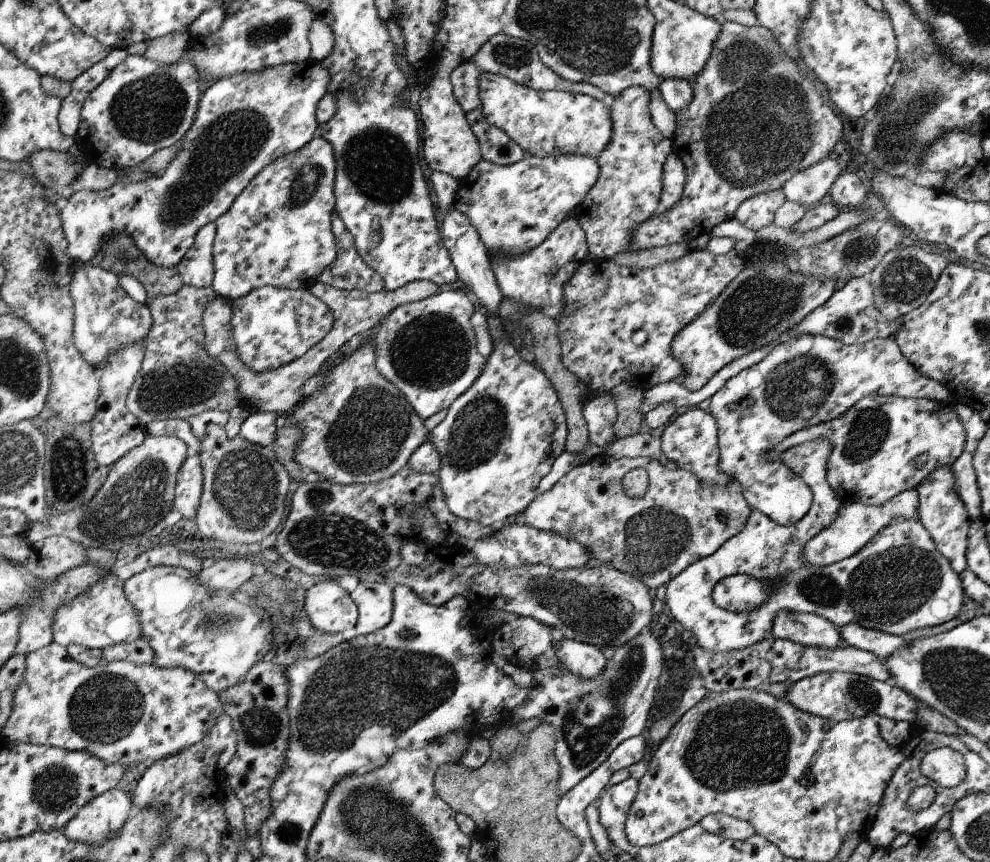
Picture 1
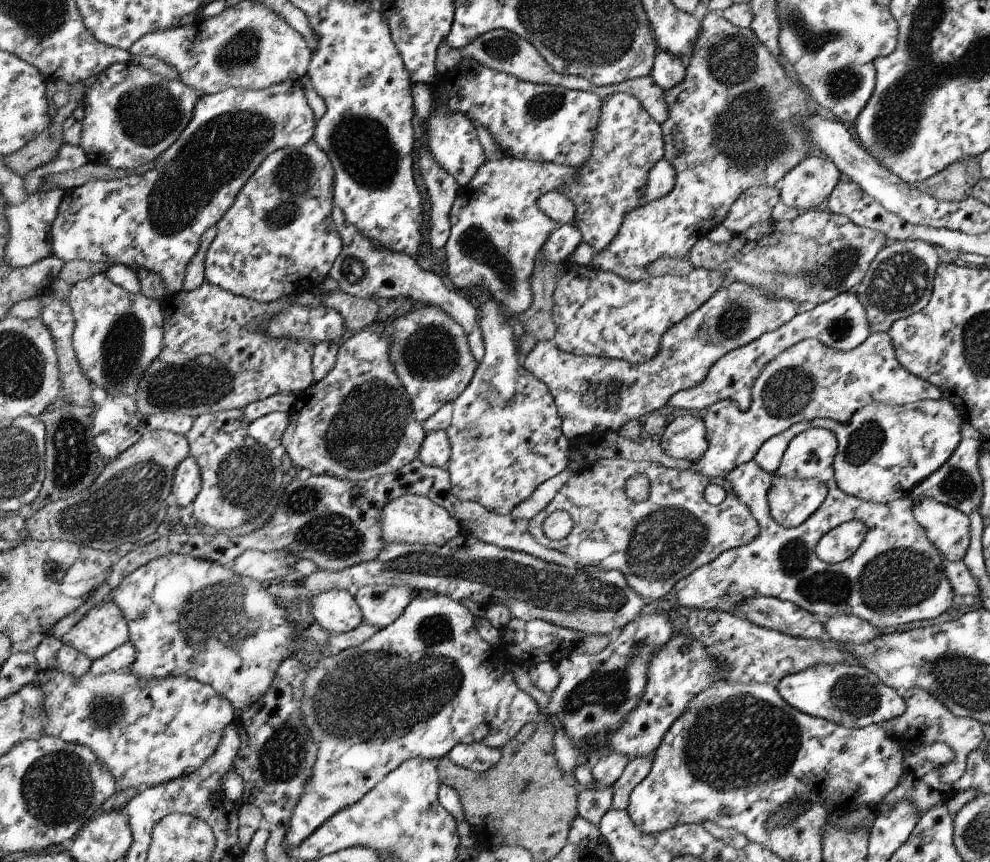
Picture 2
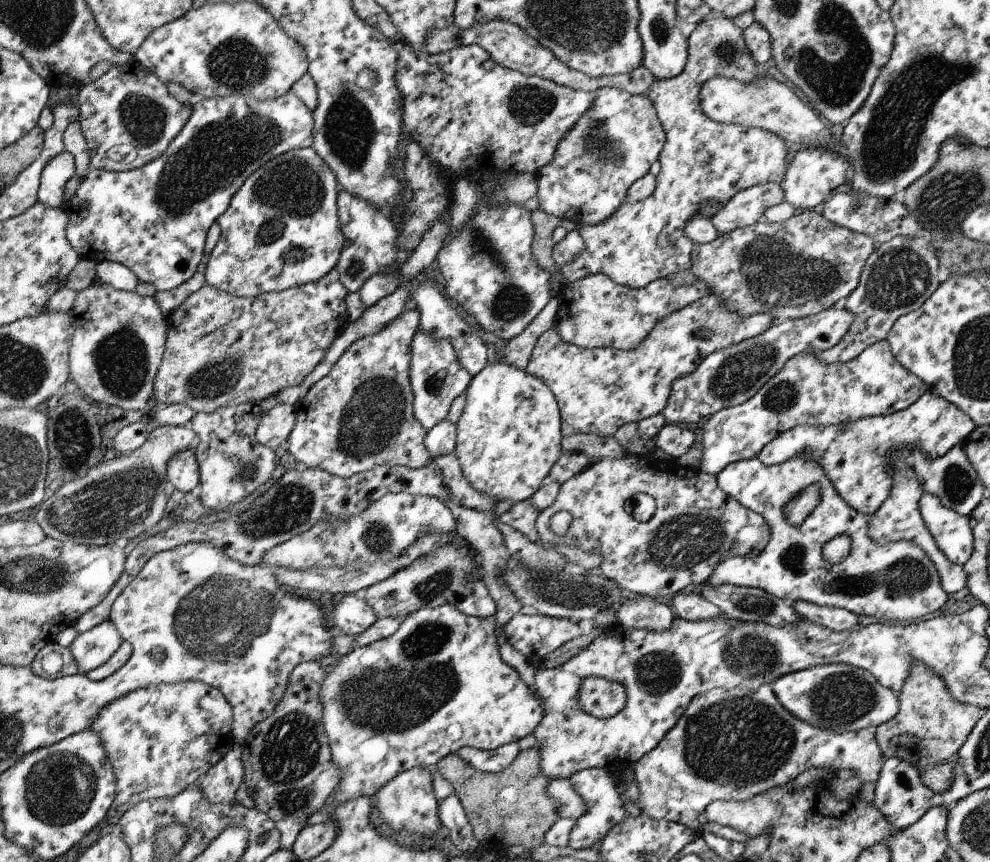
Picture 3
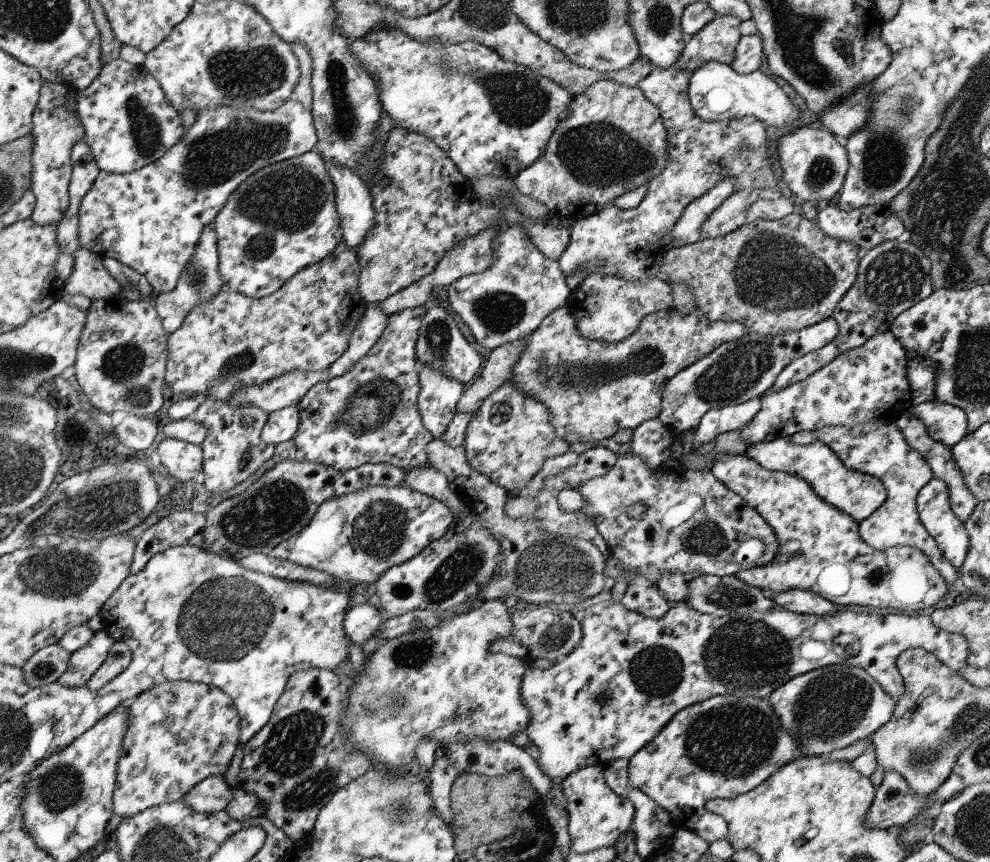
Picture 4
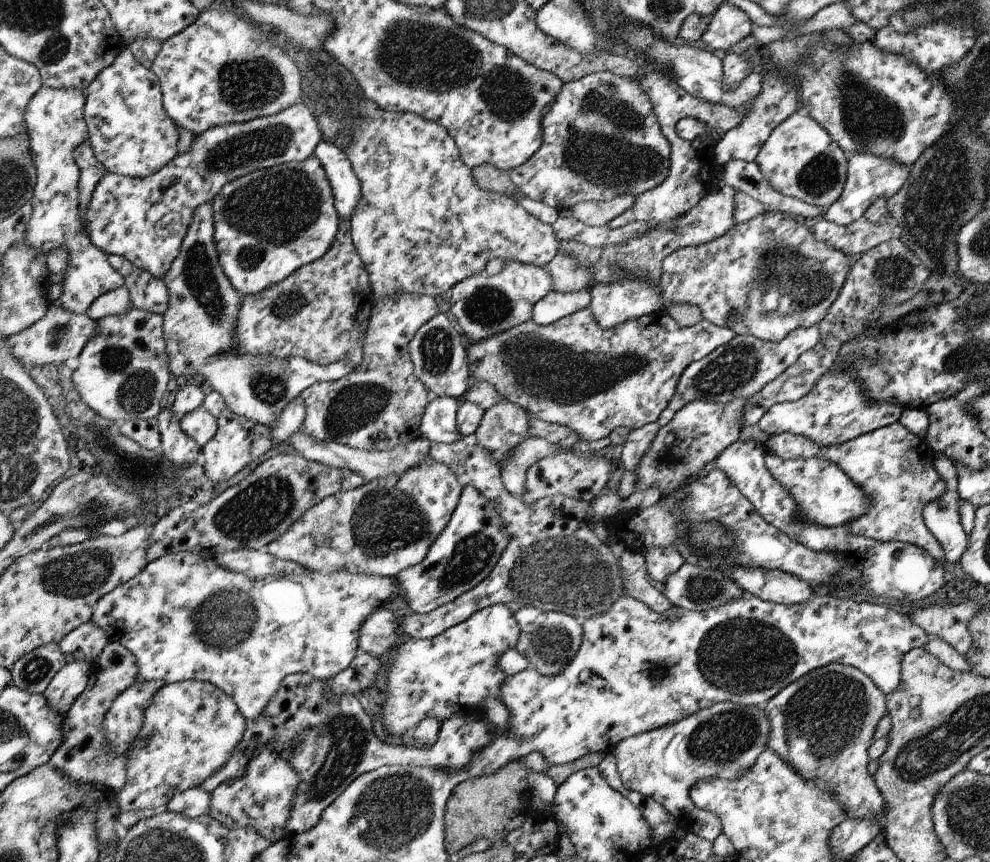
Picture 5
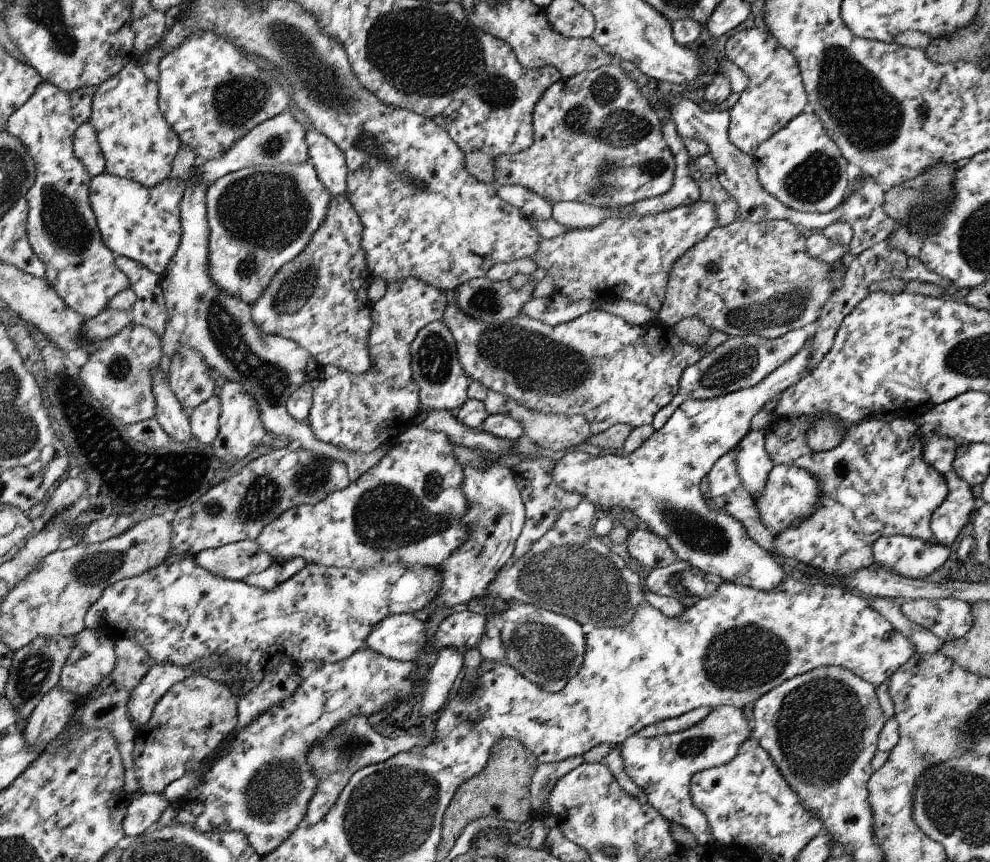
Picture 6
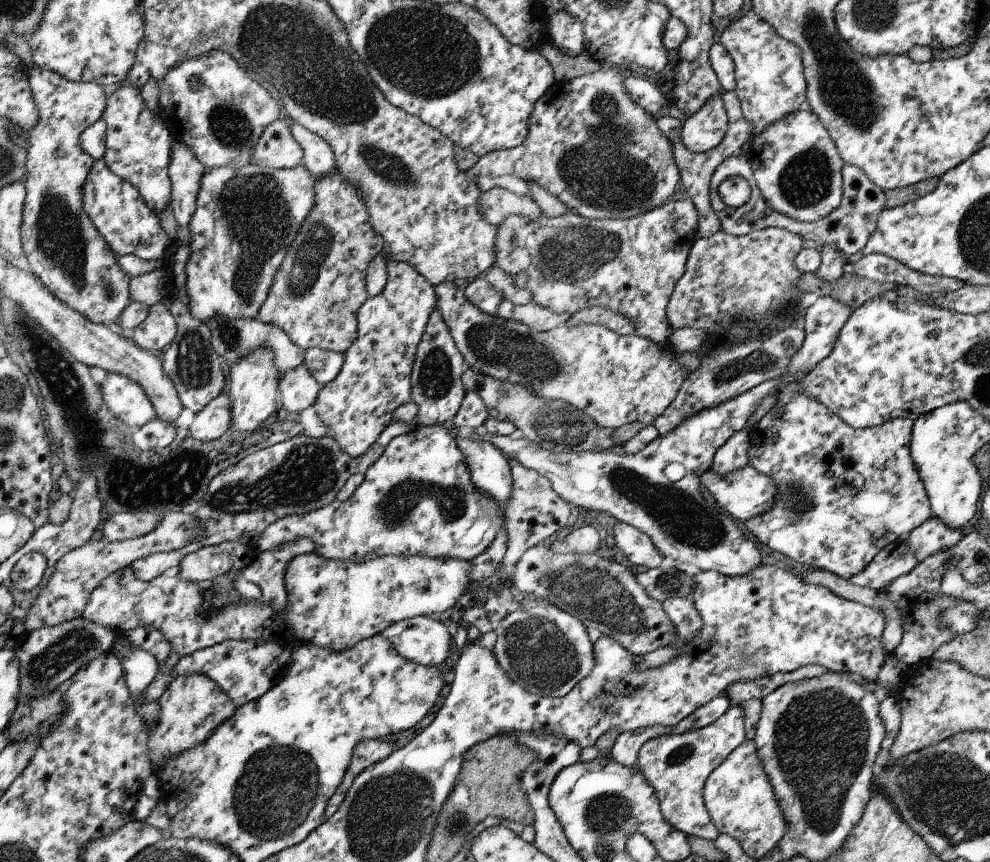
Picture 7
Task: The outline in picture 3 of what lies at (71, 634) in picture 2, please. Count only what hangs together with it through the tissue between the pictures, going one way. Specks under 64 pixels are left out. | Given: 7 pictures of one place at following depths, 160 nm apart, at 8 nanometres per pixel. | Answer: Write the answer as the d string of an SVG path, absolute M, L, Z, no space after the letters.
M101 621L97 626L78 634L71 645L71 652L77 673L85 675L109 660L119 645L122 637L111 621Z

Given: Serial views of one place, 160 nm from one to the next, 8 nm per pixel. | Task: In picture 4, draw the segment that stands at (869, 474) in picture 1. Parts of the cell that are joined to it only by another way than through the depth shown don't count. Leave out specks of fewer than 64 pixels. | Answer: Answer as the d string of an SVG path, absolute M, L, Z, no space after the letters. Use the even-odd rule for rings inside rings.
M935 400L911 406L911 412L925 425L927 434L952 447L966 435L966 416L959 408ZM775 438L749 445L744 452L768 471L781 471L802 478L823 502L850 515L856 523L865 521L886 500L886 489L878 479L847 470L838 455L823 443L794 445L788 438Z

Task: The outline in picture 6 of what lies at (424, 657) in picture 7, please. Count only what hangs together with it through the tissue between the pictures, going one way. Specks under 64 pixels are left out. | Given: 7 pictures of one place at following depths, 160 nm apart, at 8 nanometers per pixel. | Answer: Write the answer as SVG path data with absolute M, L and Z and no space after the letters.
M413 614L391 615L375 626L367 637L365 647L369 647L387 658L413 662L418 654L425 653L428 650L428 643L425 640L426 625L427 623L419 621L417 616Z

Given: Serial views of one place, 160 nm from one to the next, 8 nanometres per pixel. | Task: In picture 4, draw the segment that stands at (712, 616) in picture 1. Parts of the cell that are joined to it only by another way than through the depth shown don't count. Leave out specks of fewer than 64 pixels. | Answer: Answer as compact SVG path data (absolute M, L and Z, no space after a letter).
M745 452L736 455L717 453L712 458L709 470L719 482L762 515L763 520L774 529L780 544L780 554L770 565L737 573L735 577L741 582L773 593L790 588L810 590L837 606L857 604L871 608L890 608L892 612L908 615L909 612L917 613L918 610L935 606L939 598L948 592L944 578L935 570L925 553L909 545L895 545L883 550L870 547L858 533L858 523L850 515L823 502L802 478L781 471L768 471Z

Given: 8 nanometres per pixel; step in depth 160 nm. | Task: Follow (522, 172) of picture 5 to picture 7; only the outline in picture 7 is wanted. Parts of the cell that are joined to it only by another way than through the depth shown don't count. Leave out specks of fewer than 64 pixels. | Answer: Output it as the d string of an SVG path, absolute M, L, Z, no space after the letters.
M602 66L597 72L592 72L580 77L572 78L568 81L555 81L550 84L546 92L537 100L529 116L529 132L525 140L517 146L500 151L491 151L478 157L477 162L470 169L464 171L468 177L478 177L479 175L513 175L520 179L534 180L537 185L542 186L549 194L552 194L562 202L569 211L577 215L582 215L587 219L628 219L637 215L649 213L650 210L657 209L665 204L678 189L681 180L677 163L673 162L671 156L671 143L662 131L655 128L655 118L643 110L638 103L634 103L628 93L621 86L621 78L613 72L612 66Z

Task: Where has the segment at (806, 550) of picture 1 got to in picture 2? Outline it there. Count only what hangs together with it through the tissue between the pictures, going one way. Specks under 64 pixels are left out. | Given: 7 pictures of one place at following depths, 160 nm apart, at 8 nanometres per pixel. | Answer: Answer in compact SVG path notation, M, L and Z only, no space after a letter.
M855 519L836 526L825 537L820 538L816 553L824 563L831 565L846 561L862 544L866 526Z

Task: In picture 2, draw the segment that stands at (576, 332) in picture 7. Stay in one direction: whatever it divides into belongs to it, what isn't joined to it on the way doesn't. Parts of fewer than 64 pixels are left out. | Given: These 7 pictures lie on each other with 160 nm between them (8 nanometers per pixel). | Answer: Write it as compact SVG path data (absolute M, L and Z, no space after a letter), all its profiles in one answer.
M728 280L705 304L671 326L663 335L655 358L649 362L631 364L627 360L569 354L559 350L552 340L541 340L527 352L522 366L546 383L567 438L589 432L617 432L629 420L642 420L657 410L665 412L666 402L674 393L703 382L724 354L753 342L767 331L778 329L807 307L807 304L776 299L743 282Z

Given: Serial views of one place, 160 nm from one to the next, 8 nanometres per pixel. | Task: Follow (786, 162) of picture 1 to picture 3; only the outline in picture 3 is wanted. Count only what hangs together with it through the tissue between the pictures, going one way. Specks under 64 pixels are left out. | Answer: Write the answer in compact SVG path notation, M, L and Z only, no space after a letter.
M721 17L713 18L707 21L698 22L695 28L691 31L689 36L686 38L686 45L688 46L689 52L686 54L686 66L677 76L666 78L666 79L655 79L650 82L648 91L646 94L649 96L650 101L652 102L654 109L656 110L656 114L658 115L658 121L662 123L662 129L665 131L664 133L664 142L662 145L662 152L656 163L656 177L655 177L655 186L653 192L642 201L637 201L634 203L627 202L623 200L621 205L618 206L617 209L614 210L614 213L607 217L605 220L598 222L594 225L580 225L576 226L576 230L581 235L584 242L584 249L576 254L576 257L567 262L566 265L563 265L559 268L559 276L561 276L561 280L563 284L570 283L573 281L579 281L583 277L594 275L597 273L603 273L607 275L607 278L610 278L613 282L619 283L620 285L632 288L637 290L638 288L643 288L645 285L649 285L651 281L655 279L665 279L667 275L671 273L682 271L689 268L690 265L690 250L693 248L693 243L690 239L683 234L683 225L687 225L690 221L690 218L695 215L696 217L708 216L713 212L713 210L717 210L722 204L729 201L734 194L737 194L745 189L750 189L751 187L762 185L765 183L777 183L778 185L783 182L785 178L785 146L784 140L780 139L778 135L773 134L772 132L756 129L751 127L742 127L739 125L728 125L723 123L718 123L708 119L701 107L701 99L698 98L699 89L702 88L703 82L707 79L710 79L713 75L723 75L727 78L734 78L735 80L744 82L747 84L748 82L754 81L758 79L759 76L755 71L756 62L753 60L752 56L747 52L746 43L743 42L742 39L742 30L737 26L731 19Z

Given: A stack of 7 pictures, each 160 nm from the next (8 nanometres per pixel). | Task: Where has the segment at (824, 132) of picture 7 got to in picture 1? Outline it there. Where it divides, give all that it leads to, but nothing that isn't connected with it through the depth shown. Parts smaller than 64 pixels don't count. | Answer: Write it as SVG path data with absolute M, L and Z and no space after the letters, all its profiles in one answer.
M835 157L823 158L817 164L799 171L780 190L786 201L805 204L805 208L811 208L811 204L817 204L827 194L827 190L830 190L838 177L839 166Z

